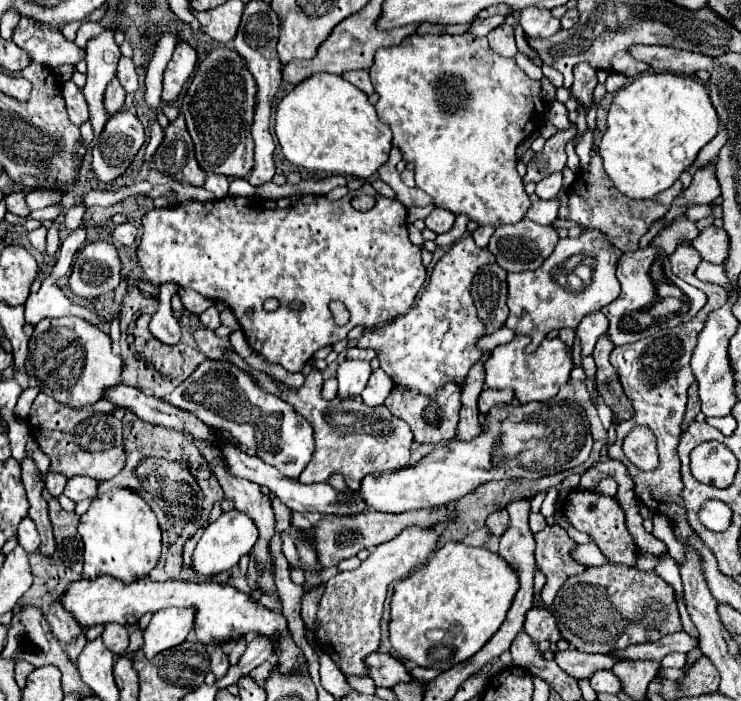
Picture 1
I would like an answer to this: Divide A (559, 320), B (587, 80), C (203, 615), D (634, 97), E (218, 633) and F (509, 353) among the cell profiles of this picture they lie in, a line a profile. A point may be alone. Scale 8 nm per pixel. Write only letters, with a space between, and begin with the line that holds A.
A
B
C E
D
F

